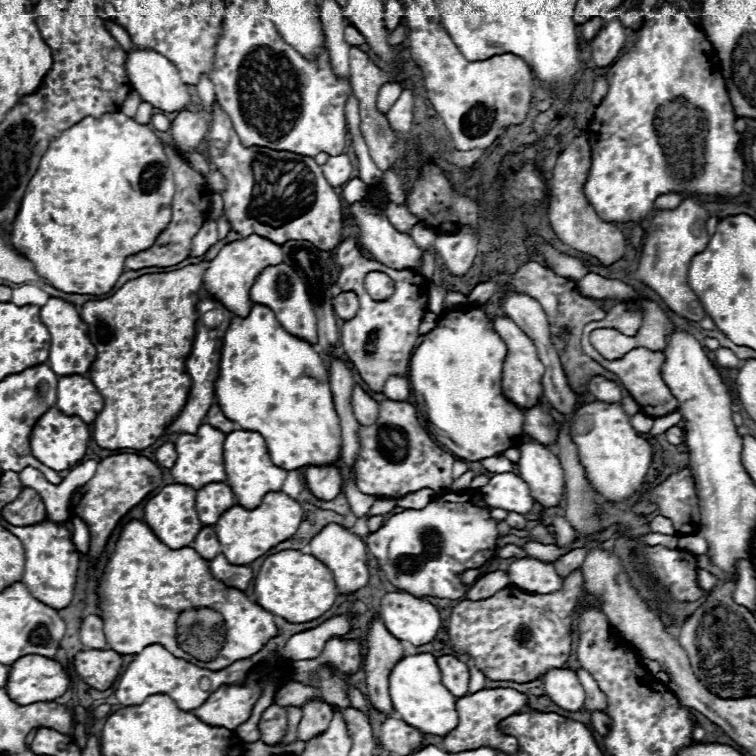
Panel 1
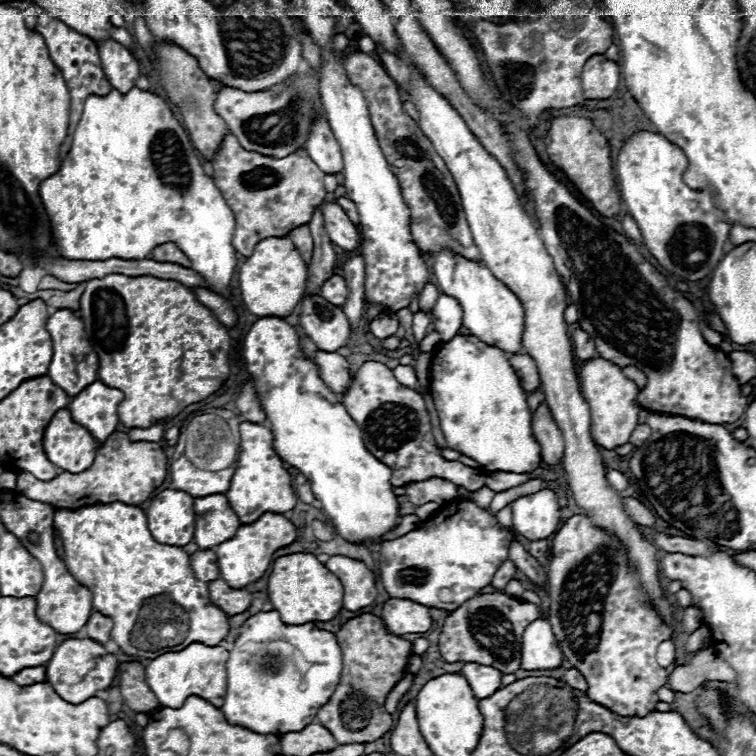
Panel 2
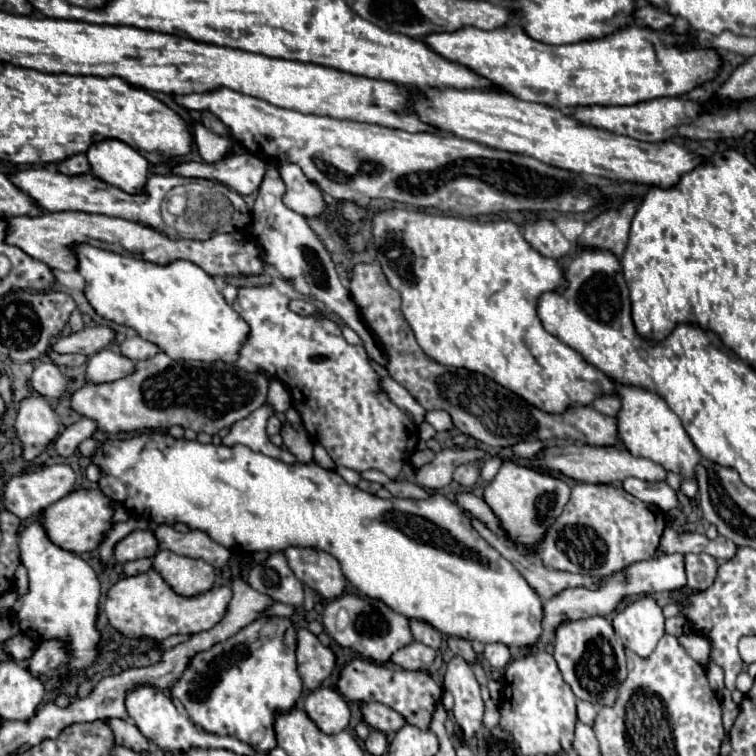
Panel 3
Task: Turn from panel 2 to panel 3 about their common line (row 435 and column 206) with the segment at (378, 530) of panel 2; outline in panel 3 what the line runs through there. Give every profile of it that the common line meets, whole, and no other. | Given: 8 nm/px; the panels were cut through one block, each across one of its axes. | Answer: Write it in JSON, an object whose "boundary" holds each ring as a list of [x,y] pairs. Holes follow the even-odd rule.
{"boundary":[[[86,242],[76,244],[74,252],[76,252],[76,270],[82,274],[86,282],[84,296],[98,316],[134,328],[140,338],[158,344],[170,358],[202,360],[202,362],[214,362],[214,360],[236,362],[238,348],[242,346],[248,334],[248,324],[232,310],[232,306],[218,292],[212,276],[206,274],[200,266],[188,260],[174,260],[170,264],[160,266],[142,258],[102,250]]]}

